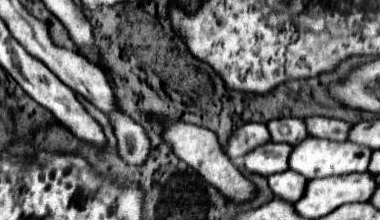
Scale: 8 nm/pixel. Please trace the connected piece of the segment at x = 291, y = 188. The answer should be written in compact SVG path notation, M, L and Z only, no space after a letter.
M287 169L283 173L275 173L267 181L269 181L271 191L277 197L291 201L291 203L295 203L305 193L305 187L307 187L307 179L303 179L303 175L291 171L291 169Z

